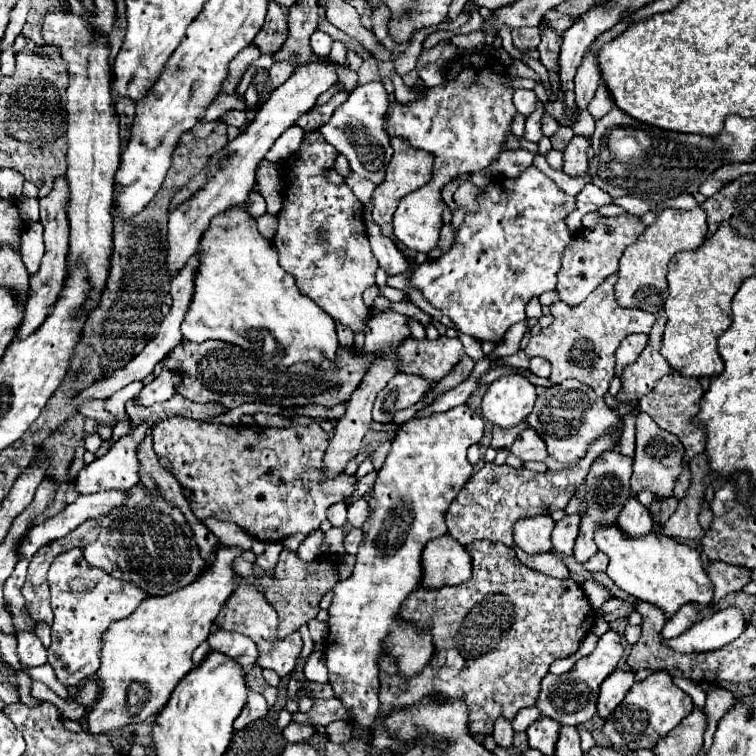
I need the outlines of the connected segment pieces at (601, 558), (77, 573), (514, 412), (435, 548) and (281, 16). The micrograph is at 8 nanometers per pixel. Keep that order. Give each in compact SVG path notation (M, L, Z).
M598 551L598 553L594 555L594 559L590 559L590 561L584 563L584 567L586 567L588 571L592 571L592 573L596 573L596 571L606 571L608 559L606 559L606 555L604 555L602 551Z
M70 549L58 555L48 569L48 583L52 591L52 645L48 647L48 663L54 667L56 677L66 685L78 685L94 677L100 667L102 637L110 623L126 619L148 597L144 589L130 581L116 579L106 571L90 565L82 549Z
M506 375L488 385L482 415L500 427L524 423L536 401L536 387L520 375Z
M448 533L432 539L422 553L424 581L422 587L460 585L472 577L472 559L464 545Z
M270 1L266 21L264 21L260 33L256 35L254 43L262 49L262 53L268 53L268 51L278 51L284 45L286 37L288 37L286 11L282 7L278 7L274 1Z

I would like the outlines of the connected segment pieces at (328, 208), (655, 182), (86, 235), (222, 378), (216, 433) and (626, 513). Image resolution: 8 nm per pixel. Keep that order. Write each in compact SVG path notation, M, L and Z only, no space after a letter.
M312 131L304 135L302 147L280 165L284 177L284 191L282 191L284 203L278 215L278 231L274 235L274 247L278 249L280 267L286 273L294 275L298 289L304 295L308 295L320 309L332 315L334 321L358 333L364 331L364 325L370 319L370 307L364 305L362 293L366 287L374 285L374 273L378 269L378 263L374 263L374 255L370 255L368 235L362 221L362 203L356 199L350 187L332 185L324 177L324 171L332 169L334 159L336 159L334 147L330 147L330 143L326 143L326 139L318 135L318 131Z
M618 107L596 121L592 149L594 157L588 171L594 177L594 185L602 187L612 197L634 195L640 199L662 201L680 193L694 195L698 187L722 165L722 153L716 153L712 139L646 125Z
M66 9L48 13L42 35L48 45L56 45L62 57L68 61L70 85L66 93L66 177L70 183L68 201L68 223L70 223L70 249L68 249L68 271L74 267L86 267L86 279L92 285L88 299L84 301L86 313L90 315L102 299L106 289L110 259L112 259L112 203L114 203L114 173L120 165L120 137L118 137L118 115L110 95L110 45L106 37L94 35L78 15Z
M204 341L204 343L180 343L164 359L170 369L180 369L184 373L178 393L196 403L218 401L228 409L234 409L242 403L268 403L288 409L292 405L318 403L324 407L334 407L350 399L352 391L358 387L360 379L366 373L370 357L362 353L354 355L354 347L340 347L338 363L326 371L314 371L308 363L298 363L292 367L276 367L270 361L224 341Z
M164 419L154 427L154 451L172 463L174 477L182 489L190 491L190 509L198 519L216 517L218 521L232 521L240 525L248 535L260 541L282 541L288 535L318 529L326 519L330 505L346 501L354 495L356 475L334 475L326 477L322 457L328 447L328 433L318 423L292 425L288 429L270 429L258 425L212 425L198 423L194 419Z
M632 495L624 503L624 507L618 515L618 525L622 529L626 529L628 535L646 535L646 531L654 529L654 521L652 521L652 515L650 515L648 507L644 507L636 499L636 495Z

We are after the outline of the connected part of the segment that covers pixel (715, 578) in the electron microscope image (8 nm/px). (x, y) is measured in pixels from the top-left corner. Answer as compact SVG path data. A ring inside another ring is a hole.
M714 561L708 567L708 577L714 583L714 603L730 591L742 591L750 583L750 571L740 565Z

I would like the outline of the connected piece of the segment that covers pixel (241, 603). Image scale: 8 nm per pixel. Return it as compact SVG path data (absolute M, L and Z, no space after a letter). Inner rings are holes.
M242 577L236 579L238 581L238 589L230 595L228 599L228 621L226 623L226 631L238 631L248 635L256 645L258 645L259 657L257 664L264 669L274 669L280 677L290 675L294 665L296 665L296 657L302 651L302 637L300 631L294 631L292 635L288 635L286 639L278 639L278 615L272 609L272 605L266 601L266 597L256 591L254 587L246 585L246 581Z

